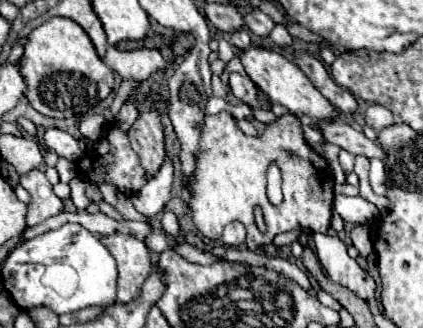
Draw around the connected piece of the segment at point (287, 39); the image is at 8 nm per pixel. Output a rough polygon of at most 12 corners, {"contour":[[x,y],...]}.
{"contour":[[275,26],[269,36],[279,46],[291,46],[293,38],[283,26]]}

